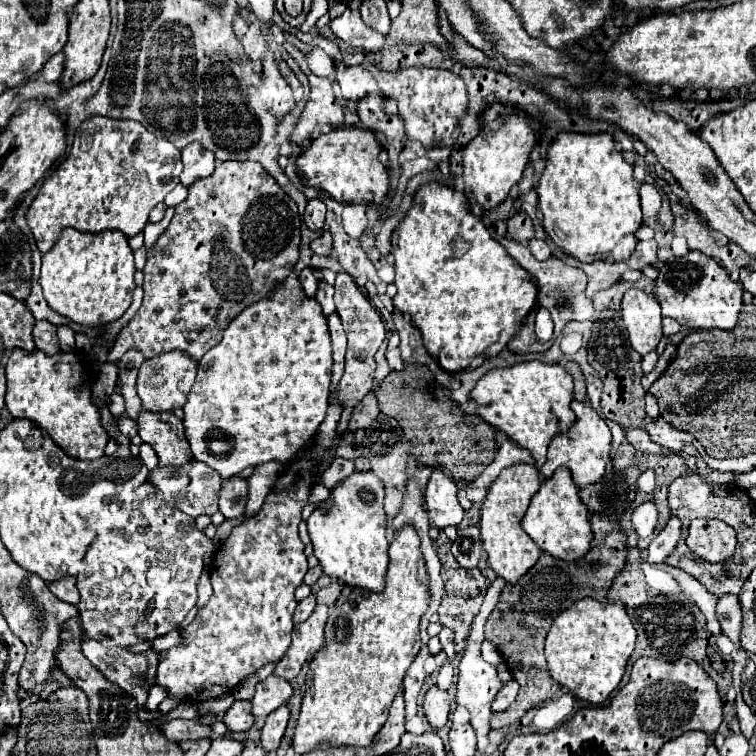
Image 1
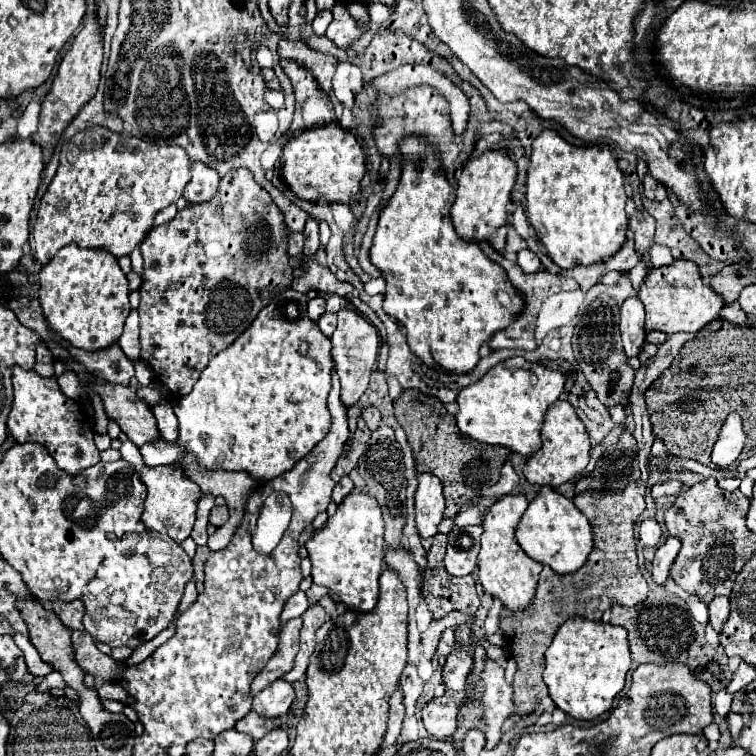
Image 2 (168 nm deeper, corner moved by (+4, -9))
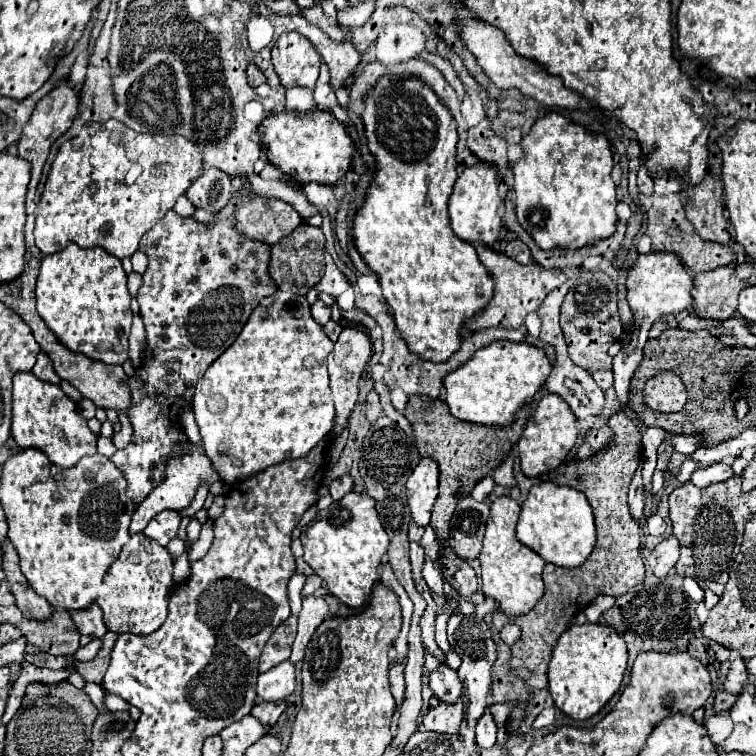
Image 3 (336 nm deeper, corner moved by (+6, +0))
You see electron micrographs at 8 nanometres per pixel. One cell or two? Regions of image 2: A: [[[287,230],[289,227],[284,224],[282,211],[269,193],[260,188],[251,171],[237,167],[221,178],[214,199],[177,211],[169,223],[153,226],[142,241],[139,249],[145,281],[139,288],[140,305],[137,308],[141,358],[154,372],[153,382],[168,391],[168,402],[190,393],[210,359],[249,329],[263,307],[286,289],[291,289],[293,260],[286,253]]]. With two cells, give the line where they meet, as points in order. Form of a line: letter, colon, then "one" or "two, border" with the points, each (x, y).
A: one

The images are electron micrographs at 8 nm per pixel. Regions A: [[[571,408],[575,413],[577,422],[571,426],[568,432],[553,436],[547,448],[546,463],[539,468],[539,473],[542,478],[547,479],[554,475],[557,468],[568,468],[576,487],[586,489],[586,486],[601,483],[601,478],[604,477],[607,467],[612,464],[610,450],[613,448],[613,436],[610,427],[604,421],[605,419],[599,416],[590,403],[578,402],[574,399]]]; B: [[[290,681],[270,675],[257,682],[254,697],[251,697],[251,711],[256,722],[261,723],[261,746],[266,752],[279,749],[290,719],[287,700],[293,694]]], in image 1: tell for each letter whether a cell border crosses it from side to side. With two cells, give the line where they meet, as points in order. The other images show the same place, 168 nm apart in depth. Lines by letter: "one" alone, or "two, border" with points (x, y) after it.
A: one
B: two, border (285, 704), (283, 703), (272, 711), (261, 723)

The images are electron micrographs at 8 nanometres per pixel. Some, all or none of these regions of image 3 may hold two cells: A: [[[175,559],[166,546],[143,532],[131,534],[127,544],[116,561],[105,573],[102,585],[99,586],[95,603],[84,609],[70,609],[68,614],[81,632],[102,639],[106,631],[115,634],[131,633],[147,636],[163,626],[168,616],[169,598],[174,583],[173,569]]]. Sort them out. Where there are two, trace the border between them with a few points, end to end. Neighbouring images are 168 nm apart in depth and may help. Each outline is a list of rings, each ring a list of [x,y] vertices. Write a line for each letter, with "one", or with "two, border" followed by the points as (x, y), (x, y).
A: two, border (94, 603), (100, 608), (102, 621), (107, 630)

